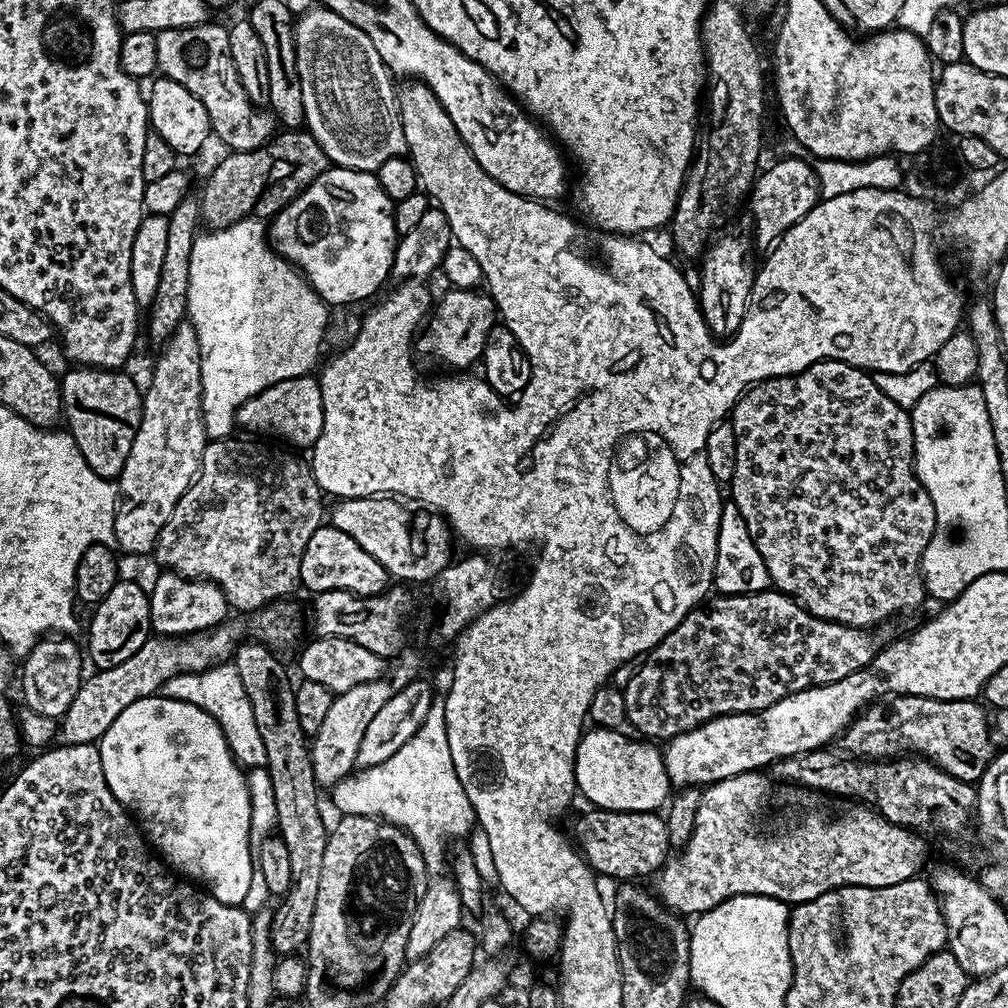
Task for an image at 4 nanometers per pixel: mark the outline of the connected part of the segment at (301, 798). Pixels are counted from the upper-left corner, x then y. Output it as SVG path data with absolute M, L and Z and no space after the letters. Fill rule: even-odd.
M244 642L234 653L234 666L238 670L238 678L242 678L246 698L250 698L250 706L254 710L254 722L258 725L258 734L262 734L262 746L266 746L268 777L270 782L274 782L276 827L280 839L286 842L286 850L290 850L290 886L277 903L281 904L271 913L272 925L269 928L269 938L276 954L296 954L307 945L310 926L314 922L314 902L318 902L318 881L322 879L322 854L326 854L330 828L329 825L324 825L324 820L320 817L320 804L316 801L318 785L314 776L314 766L311 764L310 740L298 722L298 706L294 706L296 697L294 680L288 677L283 662L275 655L279 656L269 645Z

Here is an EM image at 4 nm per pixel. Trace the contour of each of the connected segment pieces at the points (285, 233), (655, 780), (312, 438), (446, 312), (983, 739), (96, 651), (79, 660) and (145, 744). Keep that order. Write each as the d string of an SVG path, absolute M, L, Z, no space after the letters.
M329 166L270 220L270 243L276 253L289 260L329 306L371 301L371 296L384 283L389 283L397 241L394 201L382 190L375 174L353 168Z
M599 726L587 729L579 740L579 746L576 747L575 756L575 780L577 791L584 796L588 801L592 802L593 807L606 809L611 812L653 812L663 809L670 800L670 785L668 782L668 775L666 774L666 766L664 765L663 751L653 743L644 740L632 740L626 735L622 734L623 731L619 729L606 729Z
M312 374L298 378L284 379L274 386L251 396L236 411L235 423L252 432L264 434L277 433L286 438L292 445L304 450L316 444L318 435L322 432L324 411L322 410L322 392L319 379Z
M449 287L444 297L439 297L434 311L429 315L414 348L428 360L441 364L444 370L468 370L472 363L484 354L486 338L492 328L497 327L496 303L487 291L476 288Z
M894 695L881 698L869 704L849 724L842 737L843 751L849 757L864 762L900 758L907 752L919 754L954 778L976 782L987 770L994 755L990 716L984 713L983 707L985 705L976 700L935 700Z
M121 578L117 580L114 590L106 594L100 603L95 605L92 621L88 624L88 648L86 644L86 656L89 661L96 663L97 669L118 666L131 658L153 635L150 622L150 602L148 592L140 584L132 580Z
M49 634L40 639L28 655L23 657L24 681L20 688L24 691L24 708L43 716L59 718L66 714L70 702L74 702L74 694L78 694L80 681L85 675L85 657L82 648L64 634Z
M163 694L147 696L138 702L130 702L130 706L126 706L126 710L122 710L118 718L114 718L110 730L106 730L104 737L99 740L98 747L102 758L102 774L106 774L106 786L112 791L117 802L128 809L129 813L134 814L149 845L155 849L165 865L181 877L195 882L214 898L218 898L218 902L240 906L250 887L254 865L254 845L250 838L250 794L245 773L232 751L228 749L224 731L220 729L215 718L198 706L190 706L190 702L178 702Z

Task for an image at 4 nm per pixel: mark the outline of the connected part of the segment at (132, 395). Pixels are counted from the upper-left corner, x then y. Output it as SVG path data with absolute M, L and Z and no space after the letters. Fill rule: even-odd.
M72 366L69 369L60 380L60 402L63 419L68 419L67 431L71 432L77 453L86 458L90 470L98 474L102 480L115 481L130 454L130 446L134 446L134 434L138 434L138 426L142 422L144 398L141 385L136 385L124 370L83 366Z

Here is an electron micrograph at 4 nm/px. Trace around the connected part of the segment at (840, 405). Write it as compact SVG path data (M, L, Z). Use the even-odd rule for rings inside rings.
M823 359L814 362L797 376L779 376L752 385L736 401L736 407L730 413L730 423L734 426L736 439L730 500L738 506L746 522L746 530L750 530L750 538L754 546L758 546L758 554L762 554L766 562L768 579L779 591L797 600L804 609L818 618L865 630L875 629L875 624L880 624L899 612L912 612L926 600L924 574L920 571L920 563L926 546L936 533L936 515L934 502L930 502L930 494L916 476L916 447L909 409L892 402L864 369L855 368L841 360Z

